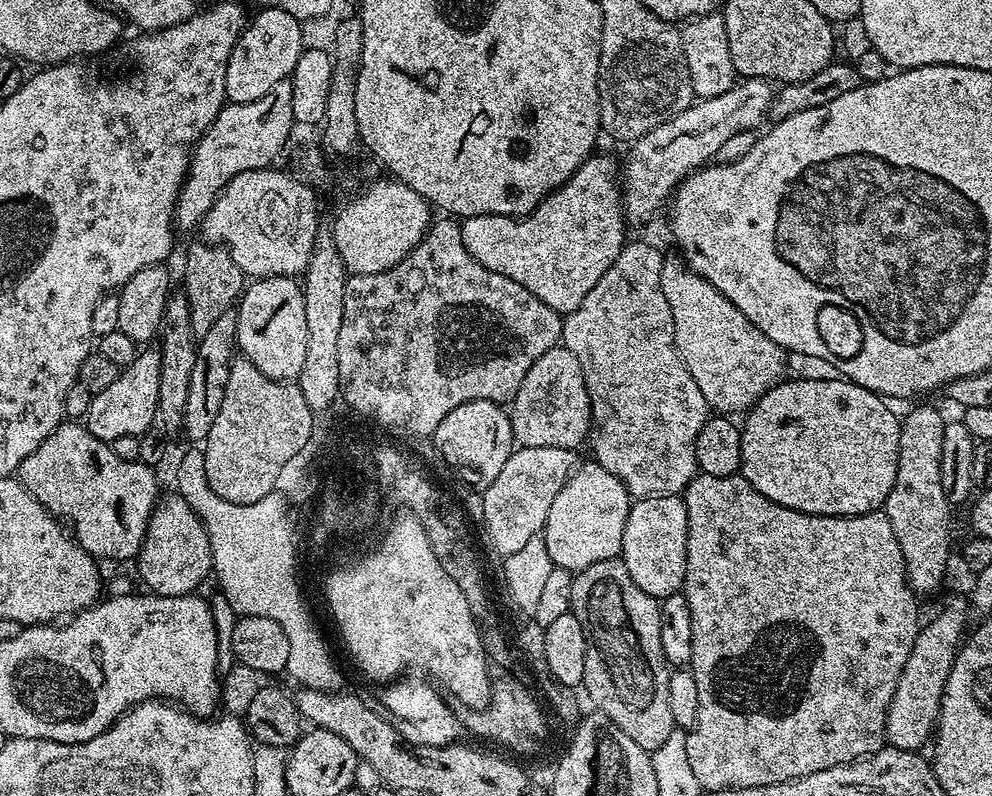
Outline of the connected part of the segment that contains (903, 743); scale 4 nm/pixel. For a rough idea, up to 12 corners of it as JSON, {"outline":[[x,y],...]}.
{"outline":[[965,601],[914,638],[886,716],[891,747],[933,739],[966,636]]}

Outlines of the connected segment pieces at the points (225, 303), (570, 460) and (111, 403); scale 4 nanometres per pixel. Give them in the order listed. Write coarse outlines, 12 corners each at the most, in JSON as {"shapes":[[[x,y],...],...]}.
{"shapes":[[[195,242],[183,295],[199,338],[239,301],[246,277],[222,246]],[[517,447],[482,492],[503,558],[543,533],[577,467],[570,448]],[[159,351],[93,395],[86,426],[109,442],[158,420]]]}

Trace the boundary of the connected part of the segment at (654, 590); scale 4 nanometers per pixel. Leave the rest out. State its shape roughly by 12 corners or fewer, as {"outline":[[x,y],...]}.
{"outline":[[680,496],[629,507],[619,559],[657,598],[684,586]]}

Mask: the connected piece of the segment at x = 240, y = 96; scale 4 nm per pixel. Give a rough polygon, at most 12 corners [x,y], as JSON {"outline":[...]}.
{"outline":[[279,6],[251,17],[226,62],[225,97],[254,102],[306,47]]}

